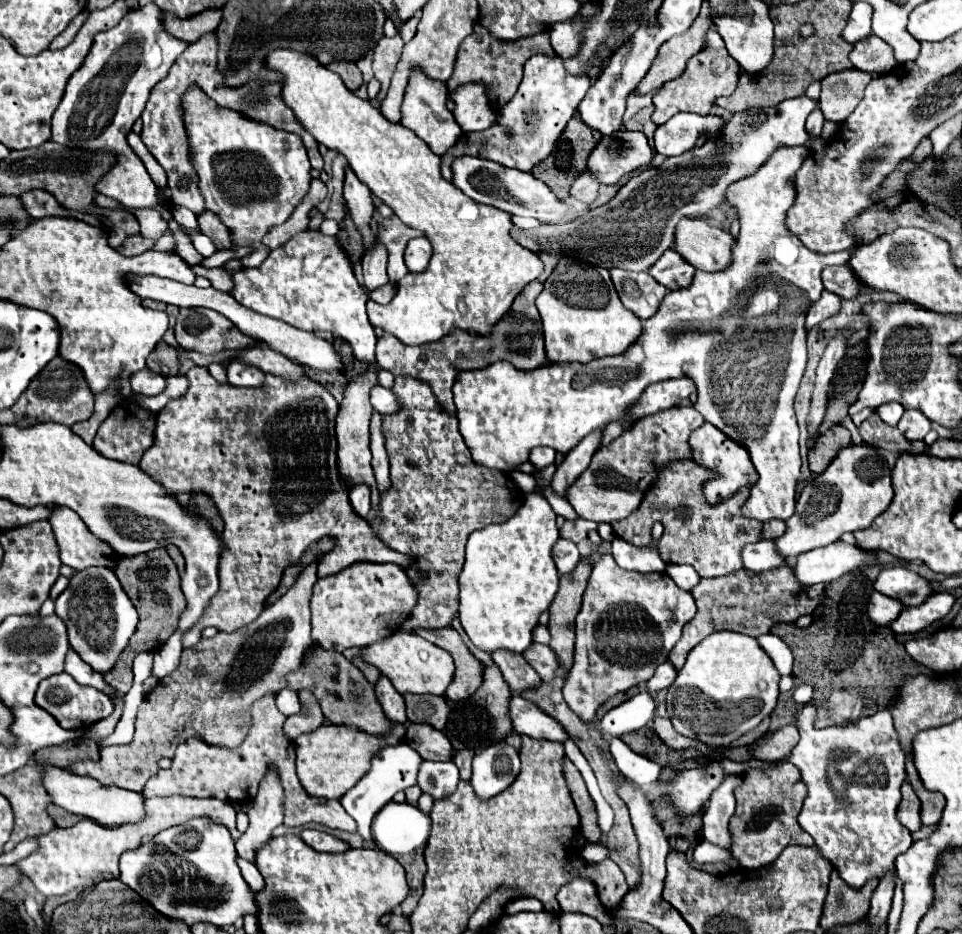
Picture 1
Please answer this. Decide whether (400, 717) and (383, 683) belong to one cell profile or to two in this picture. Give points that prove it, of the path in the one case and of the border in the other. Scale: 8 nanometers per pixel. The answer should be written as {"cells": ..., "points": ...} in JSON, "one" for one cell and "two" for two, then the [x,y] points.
{"cells":"one","points":[[388,707],[390,694]]}

